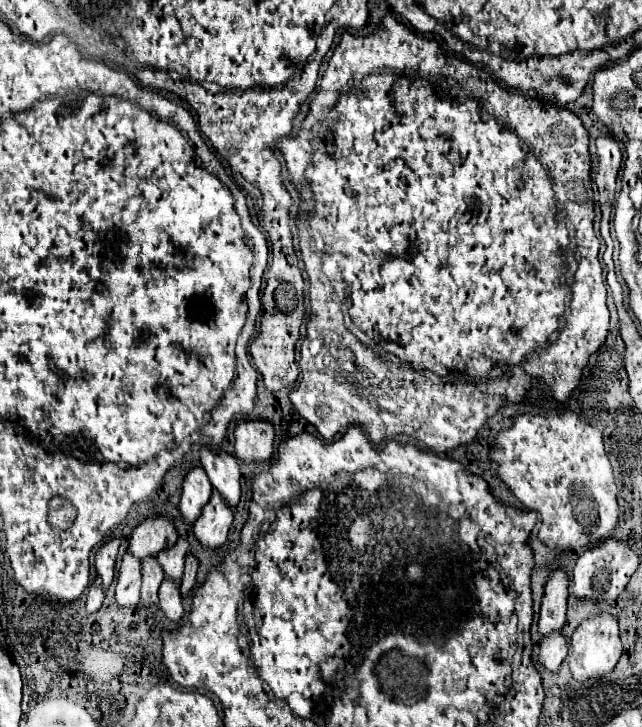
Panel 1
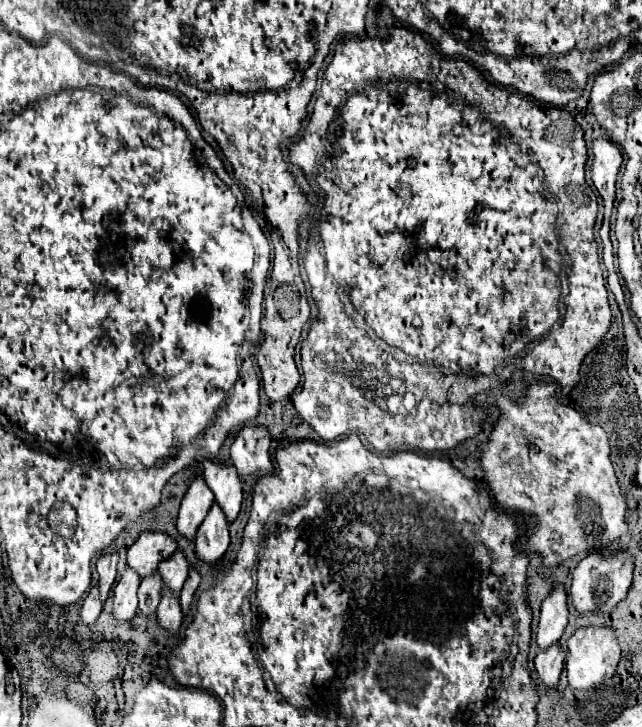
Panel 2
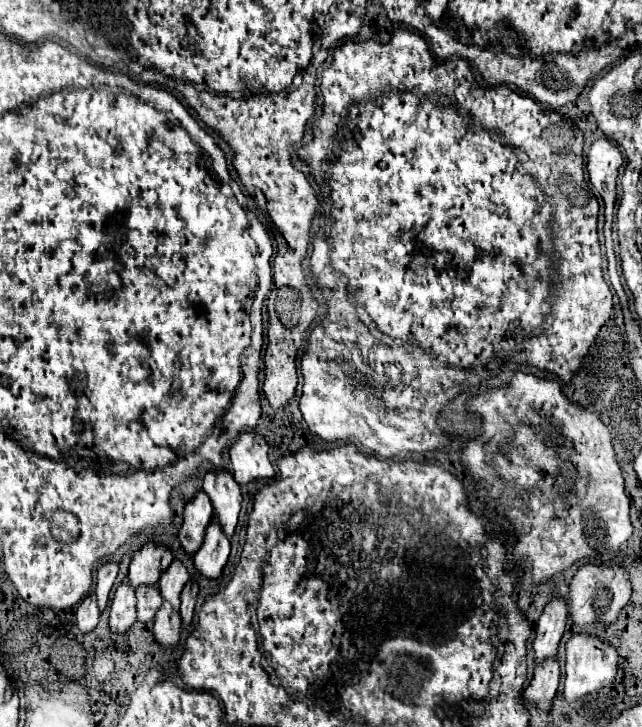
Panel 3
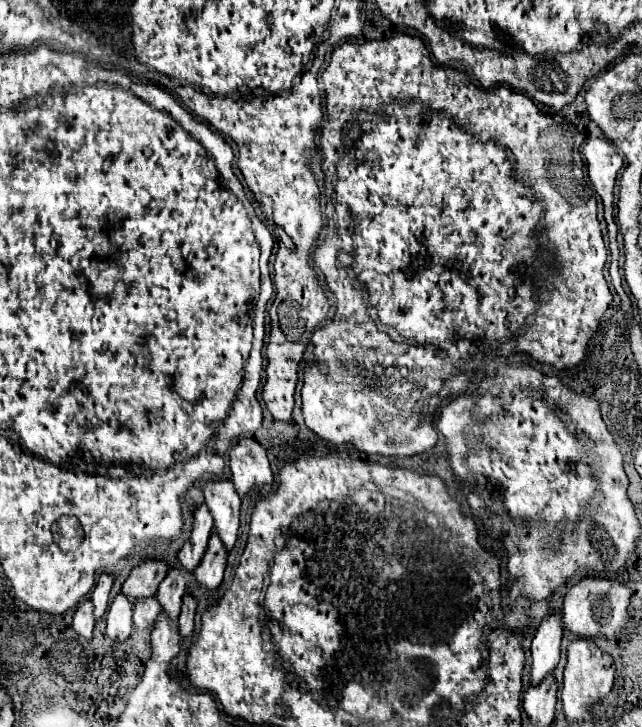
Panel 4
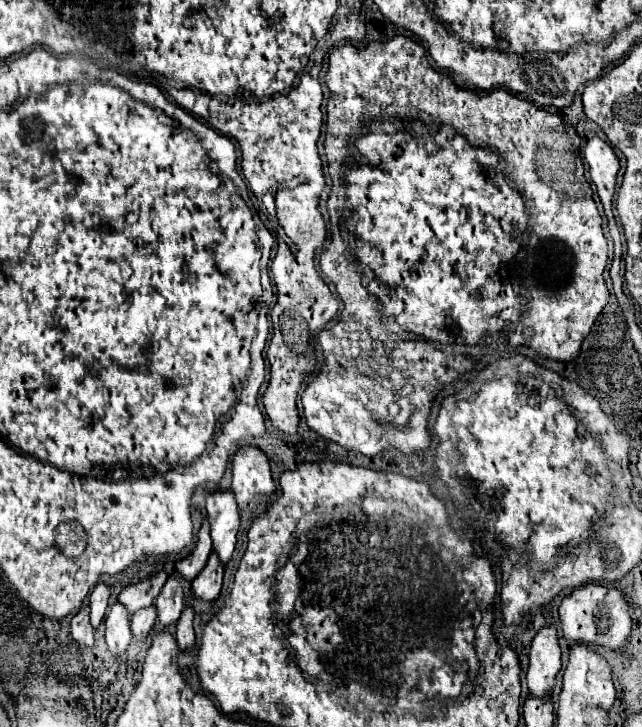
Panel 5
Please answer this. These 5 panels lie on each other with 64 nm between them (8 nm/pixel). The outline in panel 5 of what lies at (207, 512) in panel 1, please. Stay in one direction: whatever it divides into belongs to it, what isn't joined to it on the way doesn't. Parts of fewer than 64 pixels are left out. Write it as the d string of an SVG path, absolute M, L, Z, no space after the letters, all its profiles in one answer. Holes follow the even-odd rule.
M212 552L204 572L200 572L200 576L192 582L192 594L200 602L214 602L220 596L222 574L224 574L224 568L222 568L218 556Z

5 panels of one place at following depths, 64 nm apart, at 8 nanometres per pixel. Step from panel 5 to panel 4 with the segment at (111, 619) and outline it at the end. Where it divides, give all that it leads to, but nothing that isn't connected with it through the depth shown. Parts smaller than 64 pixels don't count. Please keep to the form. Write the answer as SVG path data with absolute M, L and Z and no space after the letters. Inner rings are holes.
M118 594L106 614L106 632L112 642L126 642L132 632L132 602Z

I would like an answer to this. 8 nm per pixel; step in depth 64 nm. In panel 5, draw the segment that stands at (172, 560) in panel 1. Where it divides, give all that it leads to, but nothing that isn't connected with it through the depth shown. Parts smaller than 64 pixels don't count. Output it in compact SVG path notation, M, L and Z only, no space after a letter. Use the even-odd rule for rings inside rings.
M170 576L156 600L158 610L158 628L168 628L180 620L184 610L184 592L176 576Z

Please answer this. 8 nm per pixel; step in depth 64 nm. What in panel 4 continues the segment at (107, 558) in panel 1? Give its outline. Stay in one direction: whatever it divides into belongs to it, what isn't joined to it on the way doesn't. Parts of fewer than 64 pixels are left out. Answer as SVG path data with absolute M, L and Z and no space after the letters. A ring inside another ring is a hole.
M100 574L98 582L96 582L96 588L90 594L90 600L94 602L94 616L96 616L96 620L100 620L104 616L106 608L108 608L108 594L110 594L112 582L114 582L114 576Z

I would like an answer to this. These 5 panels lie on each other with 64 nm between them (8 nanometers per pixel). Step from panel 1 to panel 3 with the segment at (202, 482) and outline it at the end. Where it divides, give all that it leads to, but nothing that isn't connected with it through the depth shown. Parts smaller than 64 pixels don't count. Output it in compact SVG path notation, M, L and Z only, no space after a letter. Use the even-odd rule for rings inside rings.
M200 492L196 498L192 498L186 504L184 526L180 528L180 536L178 536L184 554L194 556L200 550L200 544L204 542L204 532L212 522L212 518L214 518L214 510L204 492Z

